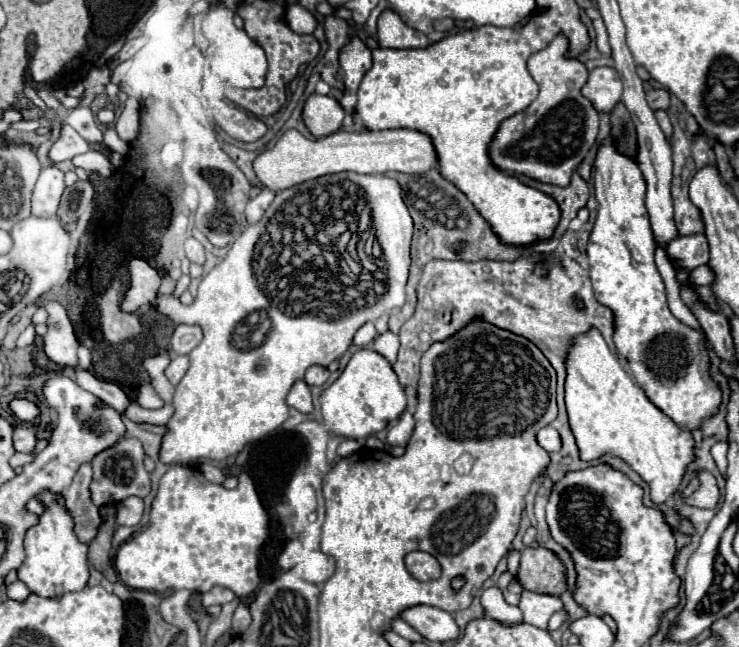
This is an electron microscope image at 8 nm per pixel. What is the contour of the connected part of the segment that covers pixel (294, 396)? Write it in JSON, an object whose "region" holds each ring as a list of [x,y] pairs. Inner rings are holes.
{"region":[[[298,380],[294,382],[292,390],[288,392],[288,398],[286,398],[286,404],[296,408],[298,412],[304,412],[304,414],[310,414],[312,412],[312,398],[310,398],[310,386],[304,384],[304,380]]]}

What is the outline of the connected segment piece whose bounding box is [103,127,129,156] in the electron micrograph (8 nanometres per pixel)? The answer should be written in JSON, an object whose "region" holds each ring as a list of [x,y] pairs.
{"region":[[[114,127],[106,128],[103,142],[110,151],[118,152],[123,156],[127,155],[129,151],[129,145],[118,137]]]}

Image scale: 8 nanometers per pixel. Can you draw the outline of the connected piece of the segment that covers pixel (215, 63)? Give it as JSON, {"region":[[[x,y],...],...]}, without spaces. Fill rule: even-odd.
{"region":[[[214,4],[202,20],[202,32],[208,38],[210,46],[214,48],[210,66],[214,74],[218,74],[232,88],[262,88],[268,70],[264,48],[256,40],[252,40],[242,28],[236,28],[232,16],[234,12],[228,10],[224,4]],[[222,58],[234,58],[234,60],[222,60]],[[236,58],[244,58],[244,60],[236,60]]]}

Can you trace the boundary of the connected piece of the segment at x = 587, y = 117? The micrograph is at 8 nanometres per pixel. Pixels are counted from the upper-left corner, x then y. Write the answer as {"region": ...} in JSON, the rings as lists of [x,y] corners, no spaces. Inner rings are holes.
{"region":[[[558,34],[548,48],[530,56],[528,70],[540,86],[540,94],[524,112],[500,124],[490,144],[490,156],[500,170],[526,174],[546,184],[568,186],[570,174],[594,146],[598,136],[598,112],[580,92],[588,80],[588,68],[578,58],[566,56],[568,46],[568,38]]]}

